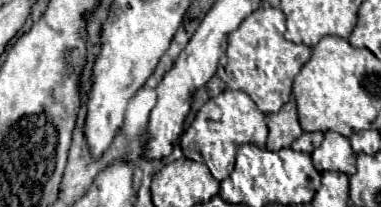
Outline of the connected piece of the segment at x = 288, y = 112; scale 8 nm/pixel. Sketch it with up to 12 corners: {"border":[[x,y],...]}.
{"border":[[290,100],[267,116],[267,150],[279,152],[303,130]]}

